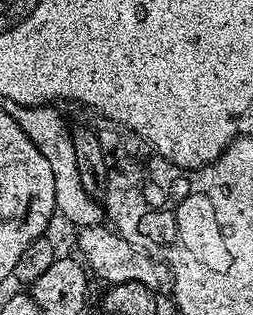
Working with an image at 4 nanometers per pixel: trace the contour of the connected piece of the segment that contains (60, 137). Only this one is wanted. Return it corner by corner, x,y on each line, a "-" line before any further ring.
52,104
25,109
18,118
20,127
26,132
26,136
30,136
30,140
36,145
38,152
42,152
42,156
46,156
46,160
50,160
50,169
54,172
56,214
59,217
64,217
68,222
73,222
76,228
101,225
101,203
90,197
86,188
82,188
82,176
78,172
78,160
74,160
72,130
70,126
64,123
63,116
56,110
59,109

